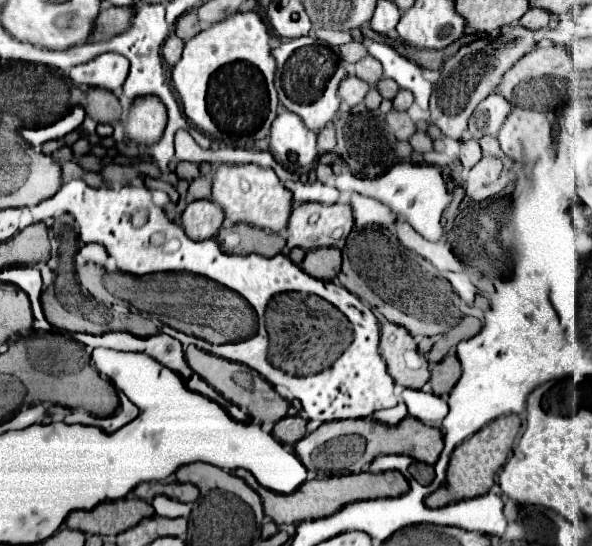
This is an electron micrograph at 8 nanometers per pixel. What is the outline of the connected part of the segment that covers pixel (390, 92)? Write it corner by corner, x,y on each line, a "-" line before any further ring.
380,79
378,81
378,91
380,91
380,95
384,97
384,99
392,99
396,93
398,93
398,85
392,81
392,79

